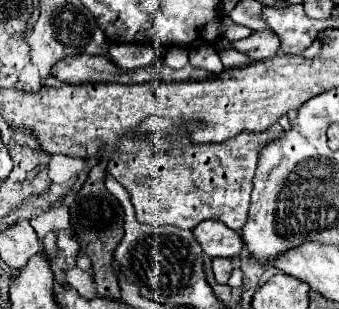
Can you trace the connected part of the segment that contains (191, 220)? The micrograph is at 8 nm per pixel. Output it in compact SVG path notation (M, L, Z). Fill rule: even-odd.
M161 116L141 122L139 128L121 136L117 148L109 156L109 172L131 194L135 218L139 222L151 226L171 224L191 230L199 222L213 218L241 232L247 222L257 156L269 140L275 140L283 132L283 128L275 122L259 134L243 132L221 144L193 144L185 136L181 124L181 120L163 120Z

